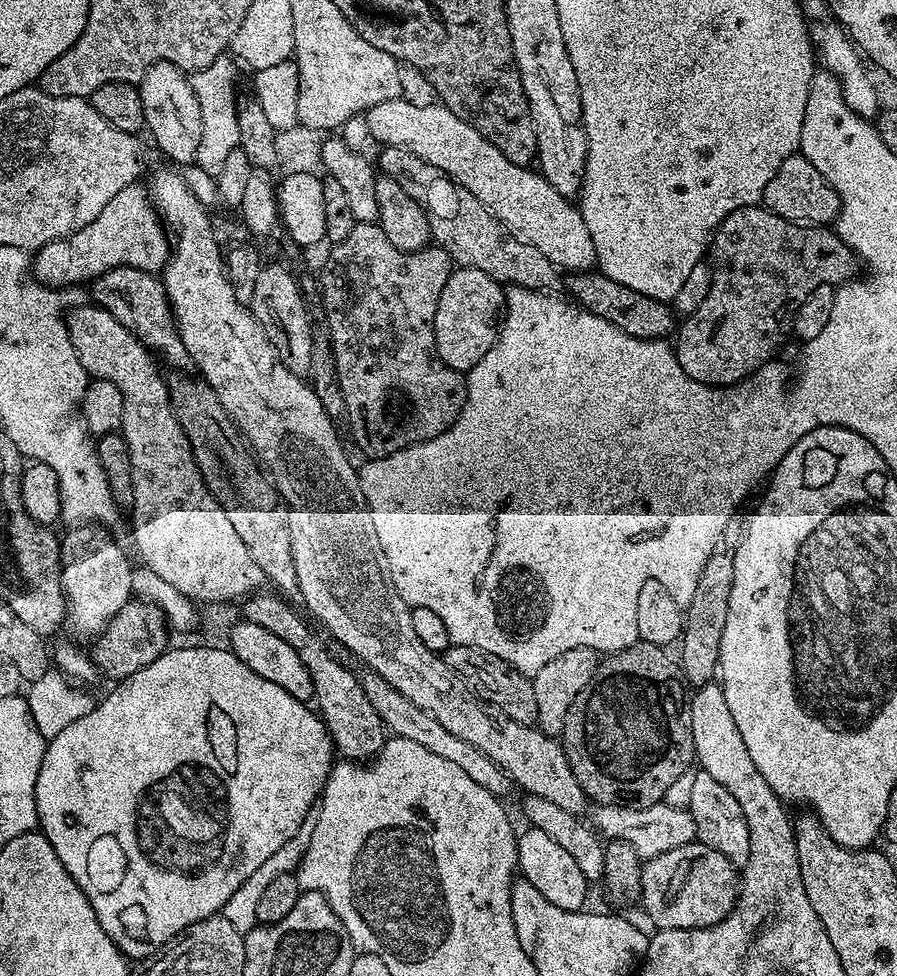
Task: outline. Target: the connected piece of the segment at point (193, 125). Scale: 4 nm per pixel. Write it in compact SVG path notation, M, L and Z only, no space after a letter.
M158 62L146 70L138 87L144 126L147 135L152 135L151 143L156 143L173 160L173 165L191 165L198 154L198 141L202 138L202 110L198 110L198 98L194 98L191 79L178 66Z

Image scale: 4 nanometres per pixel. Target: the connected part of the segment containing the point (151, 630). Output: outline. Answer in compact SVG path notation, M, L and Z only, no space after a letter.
M136 598L122 606L104 631L95 637L93 644L96 645L90 651L90 659L101 677L109 676L112 682L119 682L130 674L138 674L142 666L150 666L154 658L162 655L170 644L168 636L170 637L168 622L159 608Z

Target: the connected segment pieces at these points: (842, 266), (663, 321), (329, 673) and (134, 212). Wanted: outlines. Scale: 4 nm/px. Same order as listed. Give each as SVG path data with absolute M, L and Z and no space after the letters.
M753 206L751 208L739 208L734 210L721 224L716 227L716 231L712 233L710 241L710 263L712 266L712 285L710 286L710 294L706 294L706 302L702 302L702 306L698 306L698 310L694 310L694 314L683 317L684 324L675 333L674 351L676 361L682 366L682 370L692 380L697 380L700 384L709 386L731 386L740 383L741 380L752 375L756 369L769 363L773 359L772 356L780 348L780 343L792 332L792 320L796 316L796 311L802 306L802 302L806 302L806 298L819 284L831 284L839 286L855 277L858 269L858 257L852 249L846 246L846 242L842 242L842 238L836 235L835 231L828 226L808 226L786 218L778 218L778 214L768 211L763 206Z
M599 270L574 272L567 279L569 292L567 295L579 307L585 308L590 314L598 314L598 318L606 318L606 322L618 326L618 330L634 338L658 340L667 337L668 331L669 333L673 331L674 312L663 300L655 300L646 294L638 294L638 290L630 290L630 286L622 286L619 282L614 282L614 278L606 278Z
M257 590L243 601L243 619L252 620L264 630L270 630L274 638L282 638L282 642L286 642L286 646L293 648L294 654L302 658L302 666L310 670L314 704L318 709L320 719L328 728L333 749L339 755L341 752L344 755L341 757L348 762L371 761L382 750L386 739L386 729L382 718L378 718L378 710L374 710L370 698L366 698L366 690L362 690L360 676L352 673L342 661L332 657L331 650L312 633L313 625L307 619L304 621L284 601L287 599L283 595L275 591L272 591L273 593L264 591Z
M134 183L118 190L94 222L35 249L30 260L31 275L49 288L64 290L69 286L80 286L76 284L87 285L106 274L106 270L122 266L159 273L168 262L170 236L150 199L149 189L140 187L139 183Z

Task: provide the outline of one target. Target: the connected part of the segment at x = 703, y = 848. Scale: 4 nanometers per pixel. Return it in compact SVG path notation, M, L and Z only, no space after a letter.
M693 842L686 846L678 846L678 850L666 850L666 854L658 854L654 858L643 861L642 864L642 882L640 883L639 903L644 903L644 912L650 919L656 923L657 929L662 928L705 928L706 926L714 926L718 922L722 922L722 918L726 918L726 914L730 914L730 910L736 904L736 898L740 894L740 876L738 870L730 862L730 858L725 858L722 854L718 854L718 850L710 850L710 846Z

